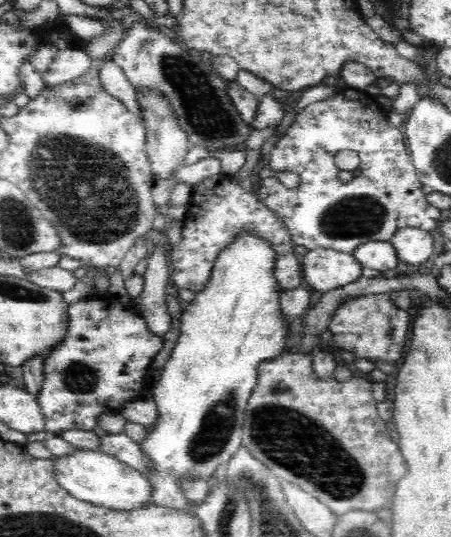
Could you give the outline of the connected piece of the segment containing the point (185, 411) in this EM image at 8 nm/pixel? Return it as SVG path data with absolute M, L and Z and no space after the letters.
M245 228L235 231L230 243L218 254L209 280L195 293L195 300L184 308L178 340L160 379L150 389L159 417L155 425L150 427L150 434L143 442L139 442L141 451L151 461L149 472L145 472L145 476L155 489L152 504L189 510L189 506L196 503L184 496L180 480L189 475L199 479L212 479L217 466L226 465L242 445L246 406L260 374L257 368L283 354L289 334L289 326L283 319L279 302L284 289L279 287L273 275L276 261L276 250L259 233Z

